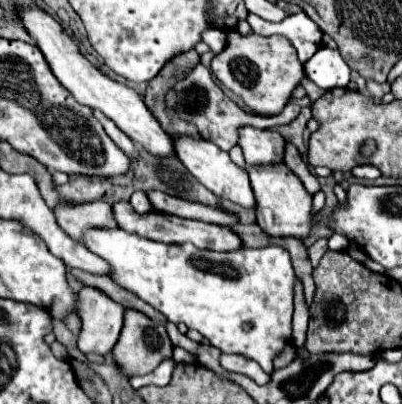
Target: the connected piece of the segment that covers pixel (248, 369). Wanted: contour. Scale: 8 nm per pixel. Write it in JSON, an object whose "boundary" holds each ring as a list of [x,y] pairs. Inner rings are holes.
{"boundary":[[[221,354],[219,356],[219,364],[221,364],[223,370],[233,372],[233,374],[249,376],[257,384],[267,384],[269,382],[269,374],[261,372],[261,366],[259,364],[253,364],[253,360],[245,360],[243,356],[237,356],[237,354]]]}

